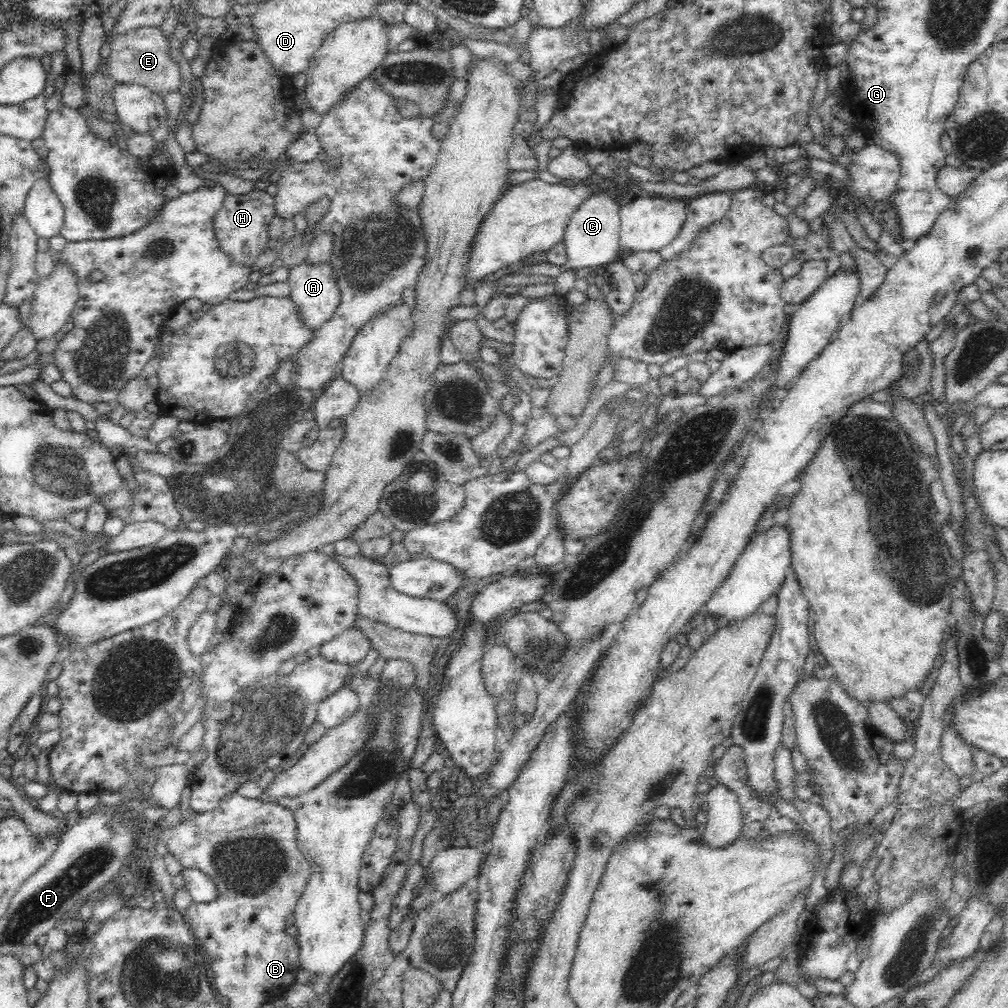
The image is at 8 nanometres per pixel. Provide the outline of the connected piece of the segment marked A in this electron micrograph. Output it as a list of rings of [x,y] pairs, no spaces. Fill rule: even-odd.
[[[304,261],[289,270],[287,282],[290,286],[287,297],[296,305],[299,321],[308,330],[315,331],[332,318],[340,293],[329,262],[310,266]]]

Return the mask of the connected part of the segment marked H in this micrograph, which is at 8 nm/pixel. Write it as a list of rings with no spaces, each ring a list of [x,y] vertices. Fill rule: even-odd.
[[[252,189],[248,194],[224,195],[222,206],[214,218],[214,232],[220,249],[233,261],[244,266],[254,266],[256,259],[268,248],[268,226],[275,216],[275,200],[266,191]]]

